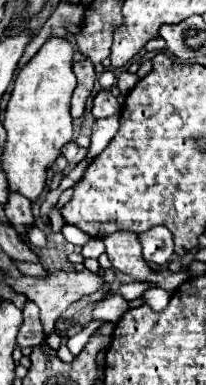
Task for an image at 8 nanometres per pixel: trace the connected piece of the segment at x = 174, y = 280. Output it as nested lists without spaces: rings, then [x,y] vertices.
[[[119,231],[111,233],[101,239],[107,247],[107,255],[115,269],[127,273],[135,281],[157,285],[169,293],[173,293],[183,281],[187,281],[185,273],[173,273],[173,275],[161,275],[159,271],[151,269],[147,261],[141,255],[141,245],[137,241],[137,233],[131,231]]]

